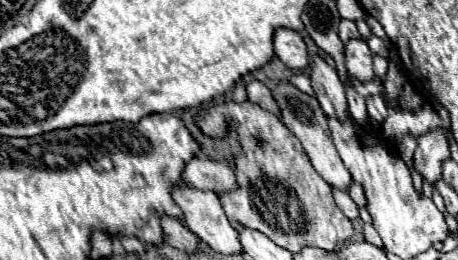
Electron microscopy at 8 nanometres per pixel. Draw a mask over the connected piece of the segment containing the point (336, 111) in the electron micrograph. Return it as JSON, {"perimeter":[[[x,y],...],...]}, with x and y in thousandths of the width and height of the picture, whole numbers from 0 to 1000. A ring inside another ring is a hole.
{"perimeter":[[[688,219],[683,258],[679,258],[679,319],[710,442],[753,465],[762,450],[758,373],[753,373],[753,335],[745,304],[736,296],[736,273],[718,258],[705,227]]]}

